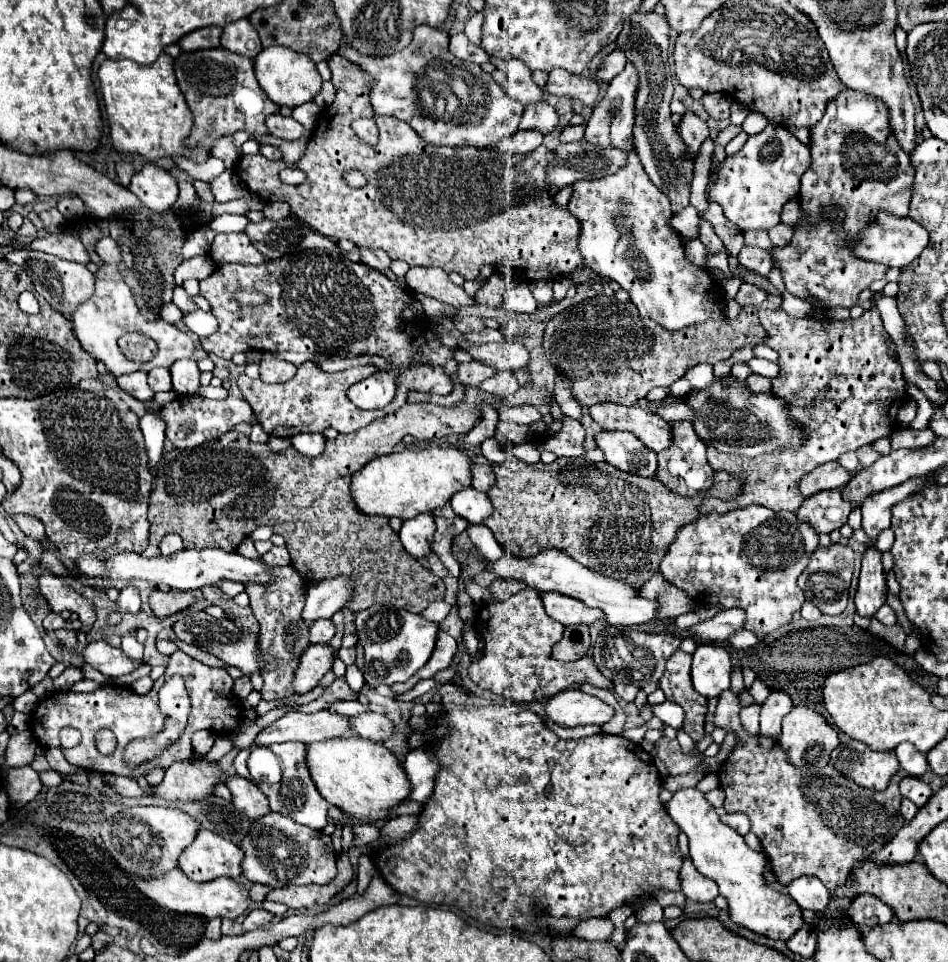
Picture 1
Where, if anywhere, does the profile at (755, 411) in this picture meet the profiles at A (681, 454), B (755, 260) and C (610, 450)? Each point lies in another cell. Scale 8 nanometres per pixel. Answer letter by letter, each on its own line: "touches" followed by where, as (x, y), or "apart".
A: touches (697, 434)
B: apart
C: apart

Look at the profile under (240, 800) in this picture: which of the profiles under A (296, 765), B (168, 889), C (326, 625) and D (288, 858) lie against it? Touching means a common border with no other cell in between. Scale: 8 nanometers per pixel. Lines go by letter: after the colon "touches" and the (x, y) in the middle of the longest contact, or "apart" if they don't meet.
A: touches (265, 796)
B: apart
C: apart
D: touches (261, 816)

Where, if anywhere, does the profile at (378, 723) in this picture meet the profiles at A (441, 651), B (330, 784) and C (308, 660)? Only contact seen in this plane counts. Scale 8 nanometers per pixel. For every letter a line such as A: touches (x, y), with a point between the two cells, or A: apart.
A: apart
B: touches (369, 739)
C: apart

